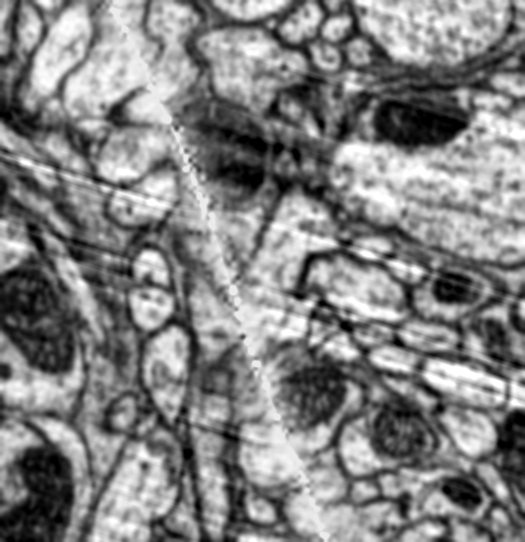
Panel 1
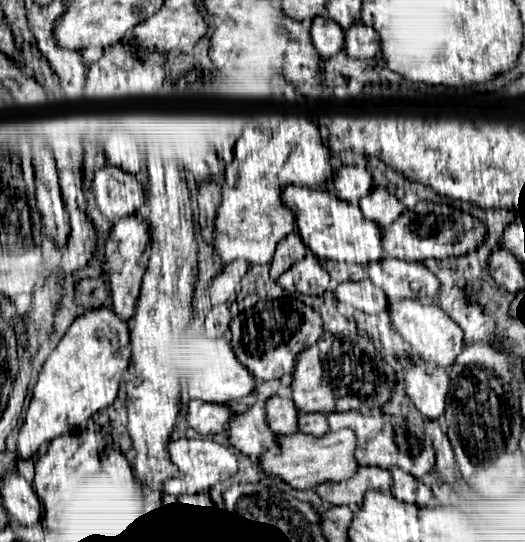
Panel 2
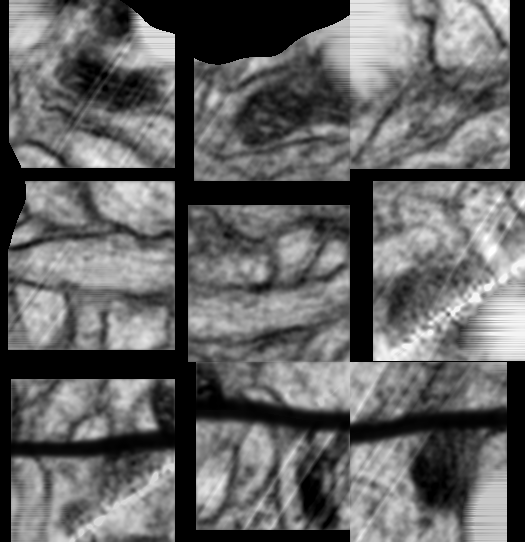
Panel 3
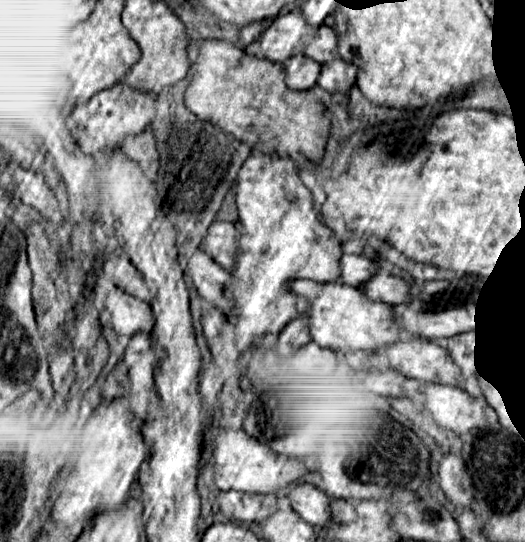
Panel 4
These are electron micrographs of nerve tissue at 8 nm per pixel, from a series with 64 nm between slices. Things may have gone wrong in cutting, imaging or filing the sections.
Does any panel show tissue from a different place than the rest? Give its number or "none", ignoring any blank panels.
none

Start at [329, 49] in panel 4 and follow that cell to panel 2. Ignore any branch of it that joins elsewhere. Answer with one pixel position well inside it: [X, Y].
[346, 9]

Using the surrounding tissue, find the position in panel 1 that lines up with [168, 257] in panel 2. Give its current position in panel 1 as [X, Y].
[213, 359]

